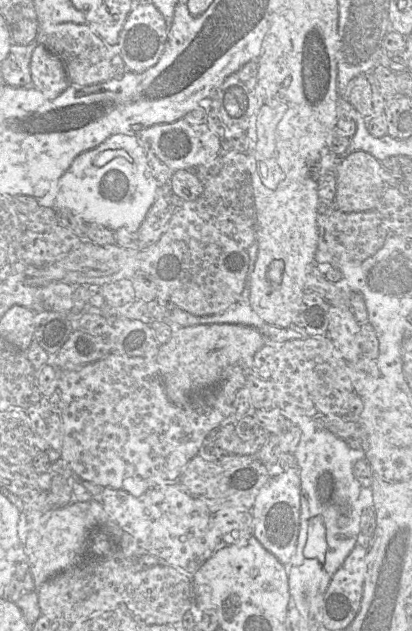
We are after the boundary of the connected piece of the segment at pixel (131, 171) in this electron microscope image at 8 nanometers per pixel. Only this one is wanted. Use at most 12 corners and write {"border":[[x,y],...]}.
{"border":[[139,138],[73,160],[53,208],[137,233],[160,186]]}

